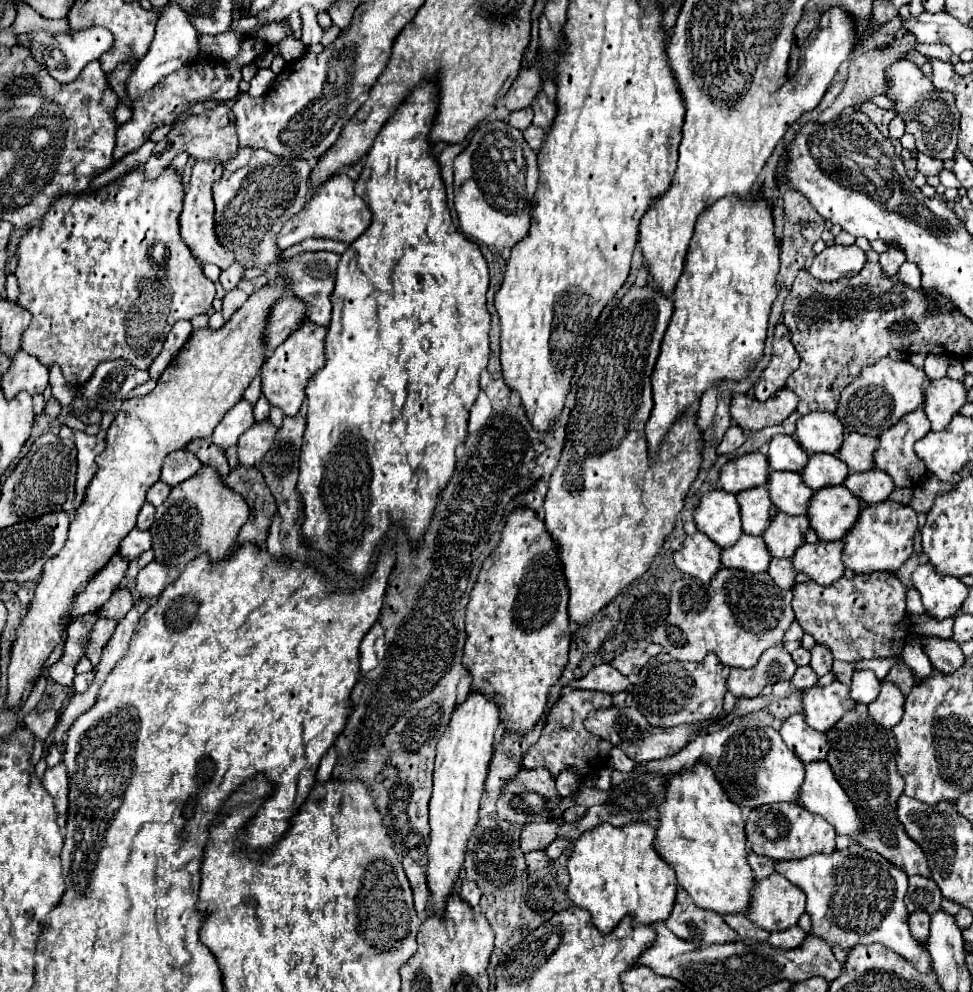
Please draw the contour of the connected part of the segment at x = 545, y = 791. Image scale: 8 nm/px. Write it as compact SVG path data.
M534 768L534 770L520 770L514 778L510 778L502 790L500 790L500 800L496 802L496 812L500 820L506 822L516 822L516 824L526 824L526 822L548 822L550 812L560 804L560 798L554 788L554 778L548 770L544 768Z

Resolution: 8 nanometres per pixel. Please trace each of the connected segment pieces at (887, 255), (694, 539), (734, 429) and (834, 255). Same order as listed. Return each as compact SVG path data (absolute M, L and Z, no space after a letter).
M888 244L888 250L880 254L880 266L884 268L884 274L888 274L888 276L894 276L904 260L906 260L906 256L900 250L900 246L896 246L896 244Z
M696 532L694 536L684 536L682 548L672 552L674 564L680 572L700 578L708 584L712 580L714 572L720 570L720 548L708 540L702 532Z
M730 426L728 432L724 434L720 446L718 446L718 454L720 456L722 454L730 454L730 452L738 450L742 446L742 442L744 442L744 430L740 426Z
M828 246L812 264L810 274L818 280L832 282L844 276L854 276L866 264L866 254L858 246Z

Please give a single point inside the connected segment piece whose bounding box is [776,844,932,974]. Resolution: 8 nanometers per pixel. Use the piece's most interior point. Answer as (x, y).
(854, 896)

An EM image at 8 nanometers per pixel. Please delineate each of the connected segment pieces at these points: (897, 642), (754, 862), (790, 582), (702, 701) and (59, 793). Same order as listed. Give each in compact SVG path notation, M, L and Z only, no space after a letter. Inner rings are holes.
M872 572L872 574L856 574L854 578L840 578L830 586L820 586L812 580L796 584L792 588L792 608L798 624L806 634L812 634L816 642L826 644L836 660L856 662L862 658L890 658L898 656L904 650L908 628L904 624L906 618L906 588L900 584L896 576L890 572Z
M748 848L748 864L752 868L754 880L762 880L762 878L774 874L774 862L770 858L756 854L756 852L750 852L750 848Z
M772 558L770 566L768 566L768 574L776 582L776 586L780 586L780 588L790 590L794 586L796 570L792 568L792 562L788 558Z
M664 652L652 656L650 662L640 670L636 684L632 686L636 708L646 716L648 724L654 728L672 728L718 718L724 712L724 694L724 666L712 652L700 664L680 662Z
M60 762L54 768L46 768L42 776L44 788L52 794L56 800L56 810L58 810L58 826L66 826L66 816L68 816L68 776L66 776L66 766Z

